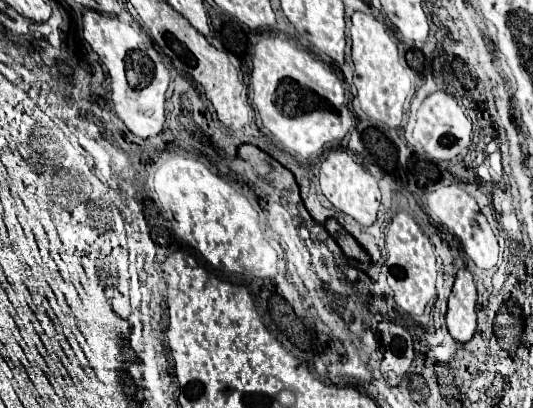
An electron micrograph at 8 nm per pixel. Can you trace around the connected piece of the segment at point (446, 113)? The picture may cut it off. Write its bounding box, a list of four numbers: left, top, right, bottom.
[414,92,472,160]

